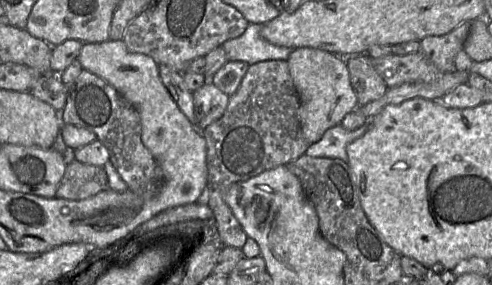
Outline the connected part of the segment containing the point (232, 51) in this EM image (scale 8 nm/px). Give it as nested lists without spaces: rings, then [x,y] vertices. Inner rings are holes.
[[[249,23],[246,31],[237,38],[225,41],[221,47],[228,61],[242,61],[249,65],[268,60],[287,60],[294,49],[275,46],[264,40],[260,34],[262,25]]]

